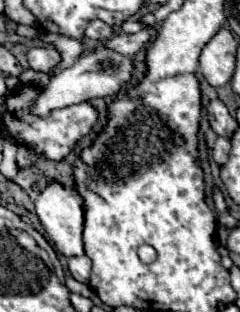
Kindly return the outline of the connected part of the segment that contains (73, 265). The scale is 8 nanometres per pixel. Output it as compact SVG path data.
M74 256L68 260L68 270L74 280L88 284L90 282L90 260L88 256Z

